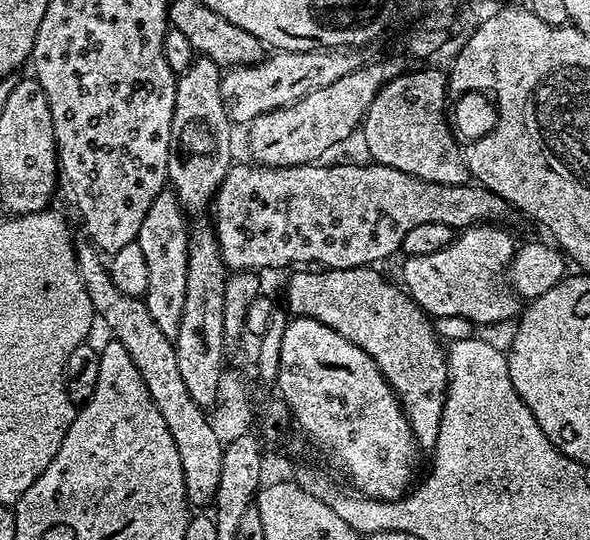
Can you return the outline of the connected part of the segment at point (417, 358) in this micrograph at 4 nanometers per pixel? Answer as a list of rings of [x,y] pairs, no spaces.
[[[375,267],[358,269],[327,269],[323,273],[295,273],[287,281],[287,305],[292,314],[312,317],[325,327],[337,331],[361,349],[377,365],[381,375],[391,385],[391,390],[403,406],[409,427],[415,433],[415,444],[420,450],[434,450],[443,418],[443,408],[447,402],[449,366],[445,356],[445,345],[435,338],[432,318],[407,296],[398,284],[390,285]]]

